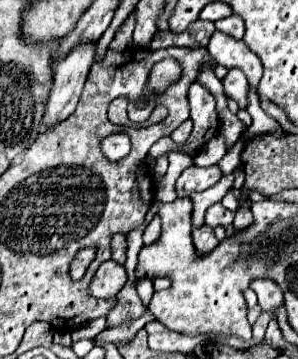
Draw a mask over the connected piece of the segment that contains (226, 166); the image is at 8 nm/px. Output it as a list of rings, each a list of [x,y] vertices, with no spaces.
[[[249,139],[238,141],[218,163],[223,175],[232,173],[235,168],[241,163],[241,154],[246,147]]]

